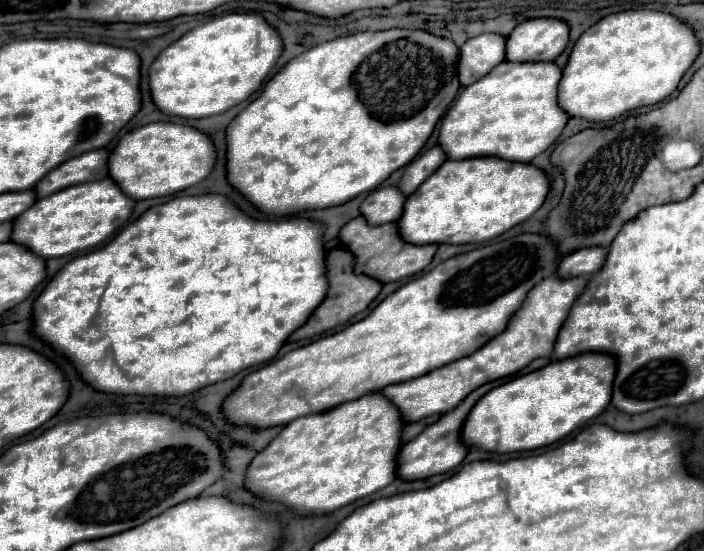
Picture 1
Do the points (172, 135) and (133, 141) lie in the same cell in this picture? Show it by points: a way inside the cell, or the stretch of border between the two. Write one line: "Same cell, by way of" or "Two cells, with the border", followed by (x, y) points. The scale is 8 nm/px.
Same cell, by way of (169, 128), (140, 134)

